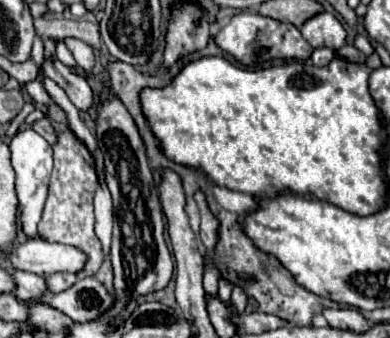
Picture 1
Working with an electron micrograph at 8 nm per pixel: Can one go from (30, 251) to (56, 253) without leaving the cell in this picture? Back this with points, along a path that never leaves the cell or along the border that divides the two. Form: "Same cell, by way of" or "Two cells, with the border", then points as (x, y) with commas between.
Same cell, by way of (43, 253)

